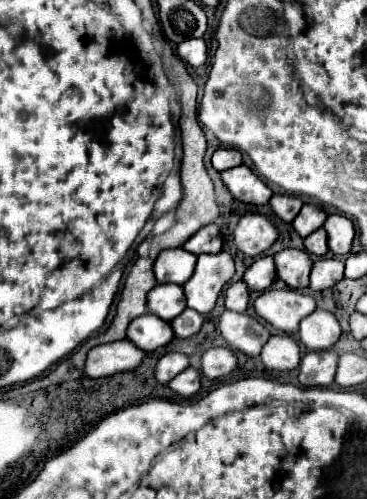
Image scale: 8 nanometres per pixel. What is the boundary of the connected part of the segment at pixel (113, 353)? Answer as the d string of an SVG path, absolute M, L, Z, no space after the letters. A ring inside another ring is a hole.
M128 339L96 345L90 349L84 373L92 379L110 377L124 371L134 371L146 357L146 351L136 349L136 345Z

